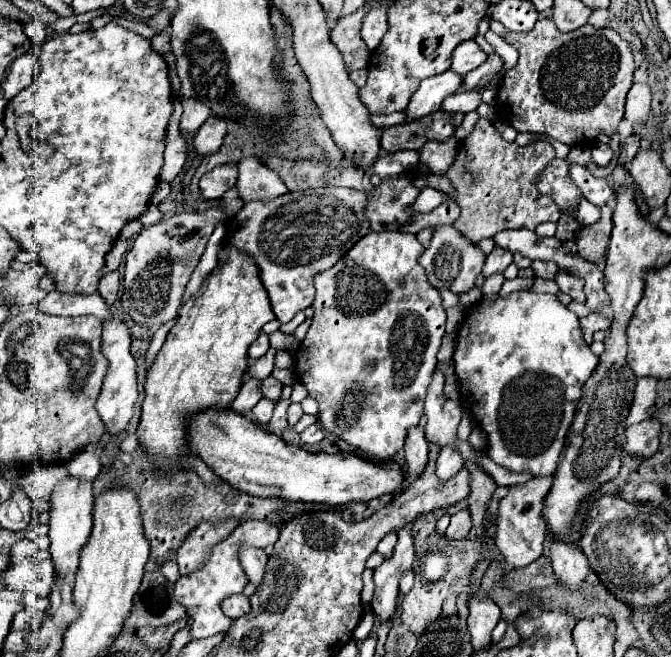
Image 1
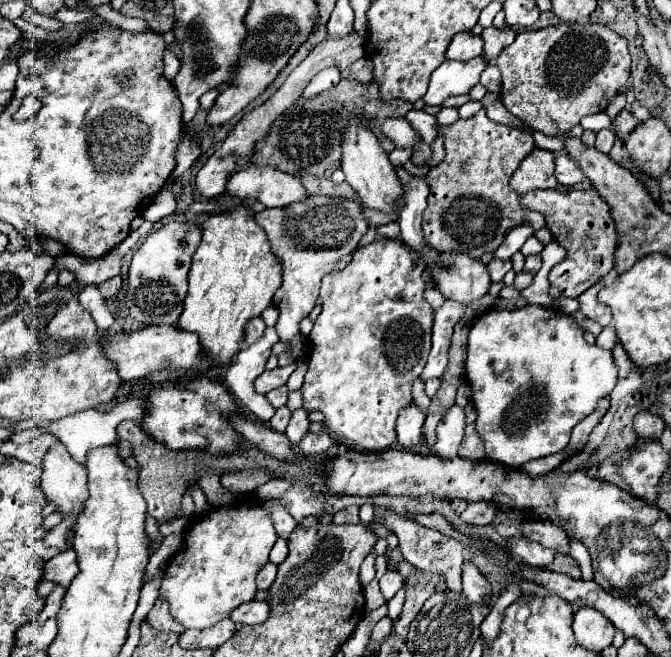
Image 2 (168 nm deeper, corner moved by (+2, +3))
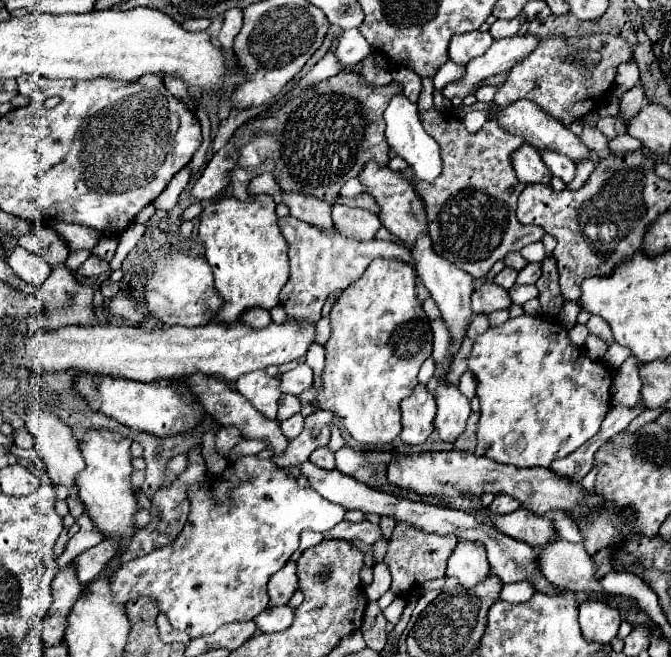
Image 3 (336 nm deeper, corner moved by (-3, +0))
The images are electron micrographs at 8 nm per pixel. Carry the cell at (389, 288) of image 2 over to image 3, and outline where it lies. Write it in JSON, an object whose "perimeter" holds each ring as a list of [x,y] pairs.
{"perimeter":[[[374,259],[368,271],[340,295],[340,301],[332,307],[330,321],[332,337],[326,343],[322,389],[316,391],[310,387],[298,395],[300,401],[318,401],[320,409],[328,407],[358,443],[382,445],[394,441],[400,435],[400,401],[414,391],[420,365],[432,353],[430,323],[416,299],[416,271],[400,261]]]}

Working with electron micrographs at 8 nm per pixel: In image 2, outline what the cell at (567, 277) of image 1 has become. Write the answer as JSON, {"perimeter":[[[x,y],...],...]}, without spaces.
{"perimeter":[[[539,190],[521,196],[521,200],[525,208],[537,210],[545,216],[553,238],[567,250],[567,258],[555,264],[549,272],[549,282],[557,286],[563,296],[581,296],[587,288],[591,288],[591,284],[595,284],[613,268],[613,250],[617,244],[615,224],[609,216],[607,202],[603,202],[595,190],[571,190],[567,194],[559,190]]]}

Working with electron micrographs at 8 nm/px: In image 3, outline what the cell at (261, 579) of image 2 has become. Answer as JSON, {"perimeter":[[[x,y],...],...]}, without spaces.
{"perimeter":[[[288,561],[278,573],[274,573],[268,581],[268,607],[286,605],[294,591],[298,589],[298,575],[296,575],[296,561]]]}

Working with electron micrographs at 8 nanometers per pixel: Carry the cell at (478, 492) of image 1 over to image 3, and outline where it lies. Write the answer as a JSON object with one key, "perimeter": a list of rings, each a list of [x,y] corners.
{"perimeter":[[[470,413],[464,433],[460,433],[460,437],[454,441],[454,447],[458,451],[470,451],[470,453],[474,451],[474,447],[476,447],[476,423],[478,423],[478,413]]]}

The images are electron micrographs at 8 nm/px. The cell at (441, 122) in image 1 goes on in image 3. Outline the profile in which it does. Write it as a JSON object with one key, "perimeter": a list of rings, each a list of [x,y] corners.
{"perimeter":[[[338,73],[326,81],[320,81],[312,87],[302,89],[294,95],[284,107],[272,111],[264,117],[254,117],[246,121],[234,133],[234,147],[238,149],[238,161],[232,171],[232,195],[240,201],[250,198],[247,191],[248,181],[262,173],[272,173],[282,191],[296,191],[302,195],[312,195],[316,199],[324,199],[326,203],[334,203],[342,185],[358,177],[364,169],[364,163],[376,161],[378,165],[386,165],[386,137],[384,137],[384,109],[394,91],[400,91],[400,83],[390,83],[388,87],[372,87],[358,73]]]}

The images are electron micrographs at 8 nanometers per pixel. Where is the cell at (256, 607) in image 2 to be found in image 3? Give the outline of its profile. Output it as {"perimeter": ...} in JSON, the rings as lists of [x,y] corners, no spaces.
{"perimeter":[[[284,605],[284,607],[274,607],[274,609],[266,609],[262,611],[254,623],[258,623],[258,629],[262,633],[276,633],[276,631],[284,631],[292,625],[294,621],[294,609]]]}

